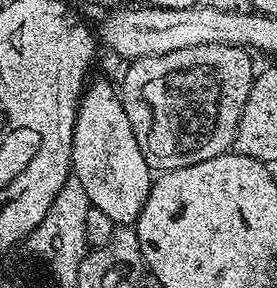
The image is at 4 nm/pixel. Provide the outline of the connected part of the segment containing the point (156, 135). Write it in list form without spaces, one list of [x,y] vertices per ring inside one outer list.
[[[198,44],[198,48],[181,48],[178,52],[146,56],[127,63],[128,71],[118,82],[118,93],[126,116],[130,116],[130,128],[134,128],[138,148],[142,148],[142,156],[146,156],[146,164],[153,172],[202,164],[202,160],[210,160],[233,149],[238,120],[252,91],[251,57],[253,55],[243,46]]]

